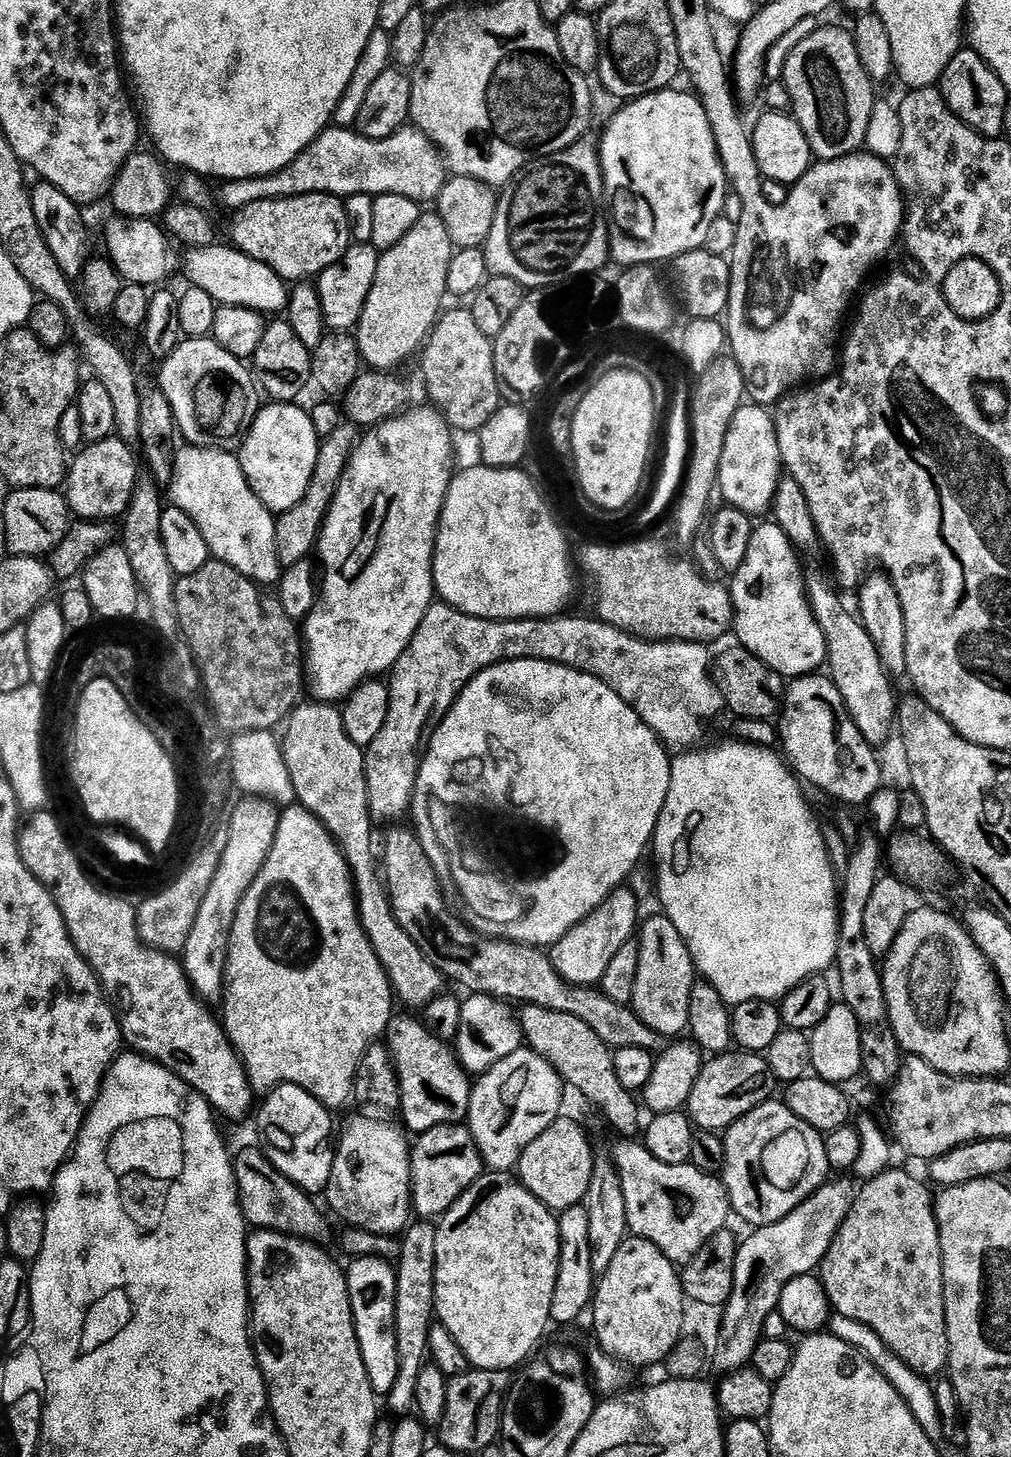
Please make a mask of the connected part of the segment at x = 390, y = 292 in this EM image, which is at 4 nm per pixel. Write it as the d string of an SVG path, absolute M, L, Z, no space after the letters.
M421 214L414 230L398 246L380 253L374 286L370 286L362 318L354 329L363 363L369 369L396 370L403 360L421 351L445 307L446 273L450 271L453 251L446 222L435 214Z

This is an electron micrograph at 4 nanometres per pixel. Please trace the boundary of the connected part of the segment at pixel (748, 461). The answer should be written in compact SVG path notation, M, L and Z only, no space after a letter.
M745 402L734 414L722 446L716 475L719 495L724 495L729 505L755 514L763 508L764 511L771 509L781 479L782 461L773 413L755 402Z

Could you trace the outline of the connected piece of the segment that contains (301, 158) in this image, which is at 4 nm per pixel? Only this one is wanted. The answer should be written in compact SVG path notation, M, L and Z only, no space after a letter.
M329 126L282 170L269 176L255 176L217 183L216 200L235 214L250 202L277 200L302 194L331 194L347 198L352 195L402 194L421 202L435 201L447 182L450 169L443 152L427 134L415 126L399 128L390 138L371 140L351 127Z

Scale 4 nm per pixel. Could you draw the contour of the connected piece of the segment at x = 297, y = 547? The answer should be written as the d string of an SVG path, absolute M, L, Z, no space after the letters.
M343 422L332 434L321 439L318 466L314 466L314 478L310 478L310 486L306 490L302 502L298 502L298 506L294 506L290 510L279 513L276 522L278 556L284 568L294 566L294 562L309 559L317 551L320 543L320 531L324 529L324 519L328 517L328 511L344 477L344 471L348 469L348 460L356 451L361 436L361 429L357 425Z

